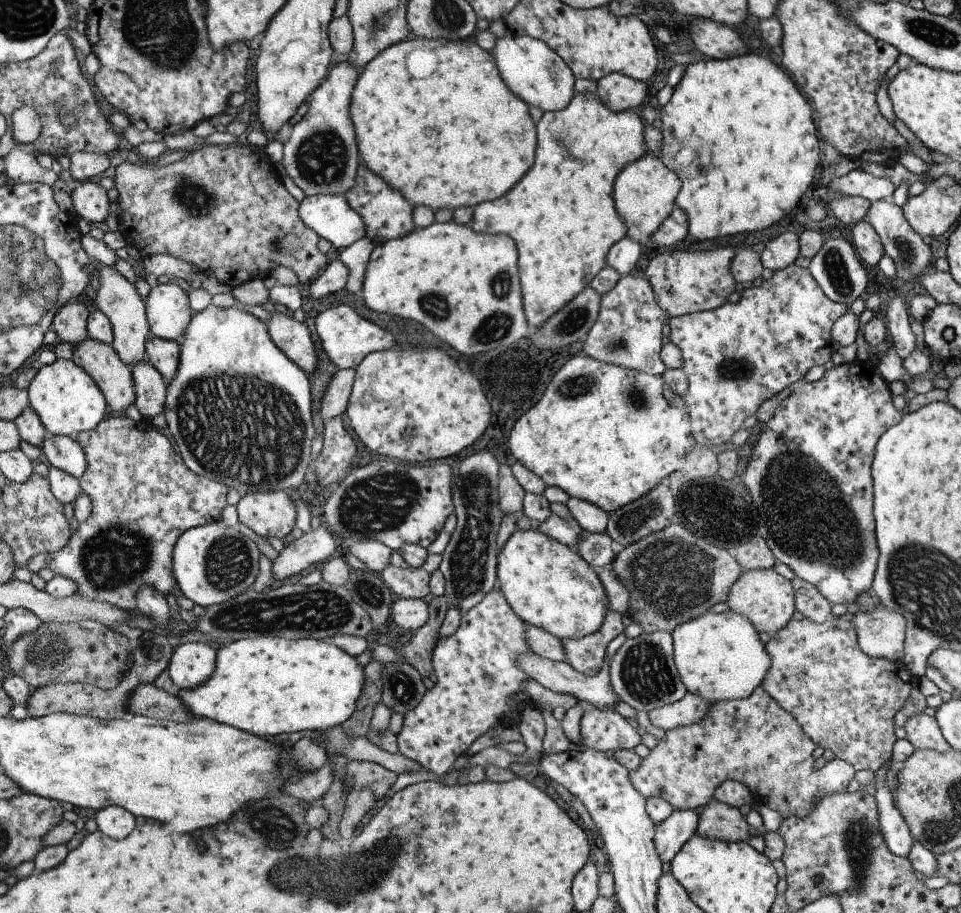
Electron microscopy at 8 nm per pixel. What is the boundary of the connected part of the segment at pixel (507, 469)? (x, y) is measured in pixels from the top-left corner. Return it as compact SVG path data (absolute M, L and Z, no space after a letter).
M501 464L499 468L498 502L503 516L507 513L520 514L523 510L525 490L516 480L511 466Z

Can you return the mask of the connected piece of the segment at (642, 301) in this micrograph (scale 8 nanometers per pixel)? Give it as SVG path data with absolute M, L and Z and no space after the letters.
M621 276L614 288L601 295L598 316L584 340L586 356L594 360L658 376L667 369L660 358L662 328L667 314L658 306L653 288L642 276Z

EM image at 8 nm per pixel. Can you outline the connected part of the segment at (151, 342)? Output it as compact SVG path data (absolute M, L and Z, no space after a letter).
M153 335L145 342L145 352L148 362L157 367L167 381L172 380L179 365L178 342Z

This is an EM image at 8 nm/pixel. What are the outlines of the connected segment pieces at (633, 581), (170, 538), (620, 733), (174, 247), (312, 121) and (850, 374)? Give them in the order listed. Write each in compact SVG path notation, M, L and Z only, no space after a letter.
M680 523L618 548L611 564L613 573L628 589L628 614L646 633L666 631L671 634L678 625L706 614L711 606L727 602L731 586L743 571L726 548L696 537Z
M112 416L108 418L108 420L100 422L100 424L96 425L96 428L78 433L77 441L81 443L86 458L88 459L88 468L79 478L79 483L81 490L91 496L93 509L91 515L78 525L73 537L70 538L70 542L67 542L66 546L63 546L52 556L52 560L48 562L47 566L55 575L62 575L74 580L77 584L76 593L80 593L83 597L94 599L98 602L109 602L127 611L136 611L137 590L138 587L142 585L152 585L164 596L168 593L176 596L180 593L178 583L176 582L176 575L173 573L173 550L176 548L176 542L180 540L180 536L185 530L193 529L200 525L207 525L208 523L216 522L221 519L222 511L226 506L226 492L228 492L228 488L226 488L224 483L194 474L194 471L191 471L189 467L185 465L185 462L182 462L182 458L180 458L181 454L172 448L172 442L170 442L164 434L160 434L160 428L156 430L156 428L148 426L146 422L136 422L126 416Z
M595 706L584 712L580 721L580 736L579 747L604 754L620 749L633 749L641 743L635 723L622 717L615 709Z
M238 142L229 145L211 145L192 149L191 152L184 154L181 160L173 162L163 168L150 168L150 164L142 166L133 165L129 162L118 165L115 173L116 188L119 192L118 203L121 206L119 231L126 238L128 246L134 246L142 258L161 254L170 255L181 261L193 264L204 274L222 280L231 288L247 283L252 279L266 278L270 272L277 266L286 266L294 271L298 277L299 286L306 288L310 282L316 280L318 272L320 272L320 254L318 254L318 235L314 230L310 230L298 216L298 200L292 198L292 194L280 184L280 178L276 174L276 170L272 168L272 162L268 158L264 158L262 154L256 154L254 148L248 145L240 145Z
M342 60L334 64L326 82L313 93L308 113L299 123L291 126L284 137L281 164L306 197L342 195L355 185L361 160L349 115L349 101L359 73L348 61Z
M855 360L851 363L836 365L834 368L825 370L824 376L815 382L804 382L793 390L792 394L784 398L779 404L779 408L774 411L771 419L764 423L758 436L758 441L754 446L748 466L742 474L742 480L746 488L750 490L750 496L756 504L756 512L760 516L760 530L758 534L766 540L768 548L773 552L778 563L786 564L795 576L805 580L815 586L824 598L831 605L848 605L855 602L863 592L870 591L873 580L877 572L877 562L879 561L879 546L875 535L875 518L873 515L873 478L871 466L874 460L875 446L882 434L892 425L898 424L904 415L894 406L893 394L890 392L889 383L881 377L880 372L866 361Z

